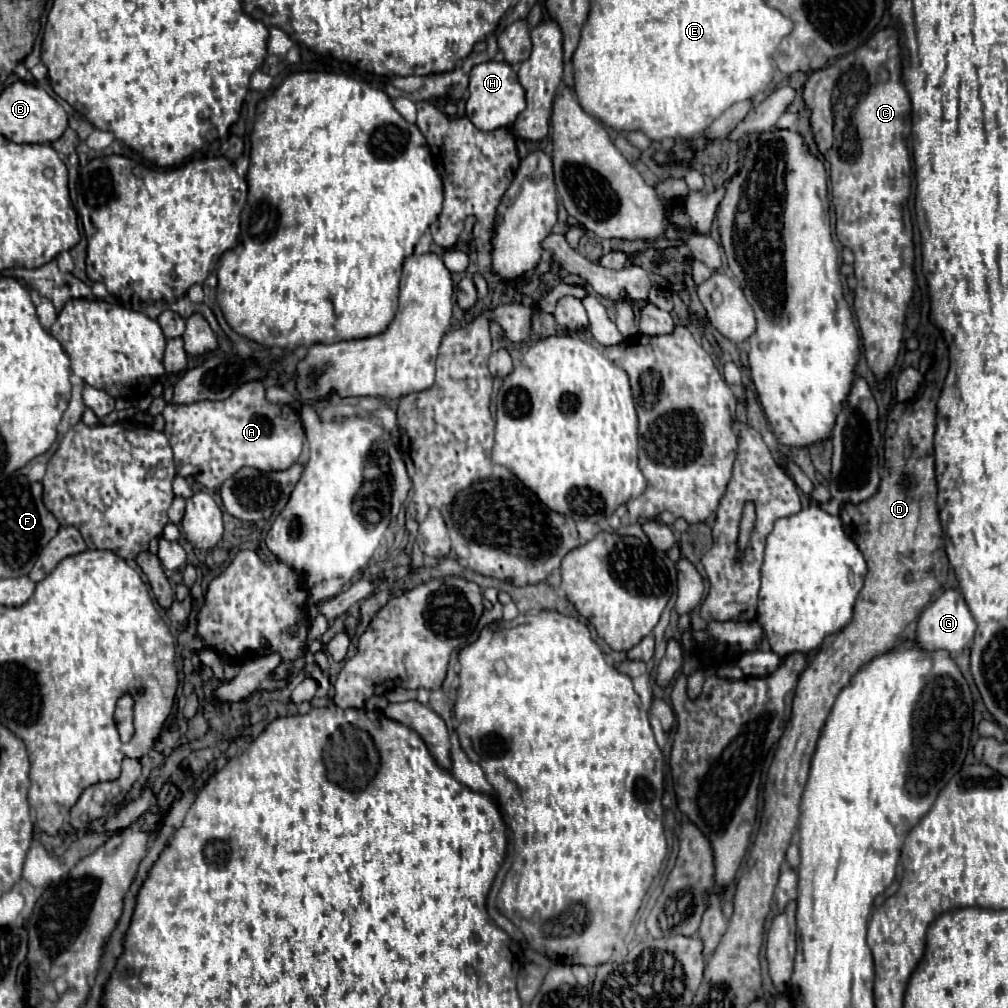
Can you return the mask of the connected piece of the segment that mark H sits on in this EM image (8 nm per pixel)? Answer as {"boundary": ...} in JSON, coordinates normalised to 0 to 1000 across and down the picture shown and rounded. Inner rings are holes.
{"boundary":[[[478,62],[466,71],[466,95],[462,101],[462,115],[476,129],[492,129],[492,127],[510,127],[512,117],[522,107],[522,91],[514,81],[512,69],[504,62]]]}

